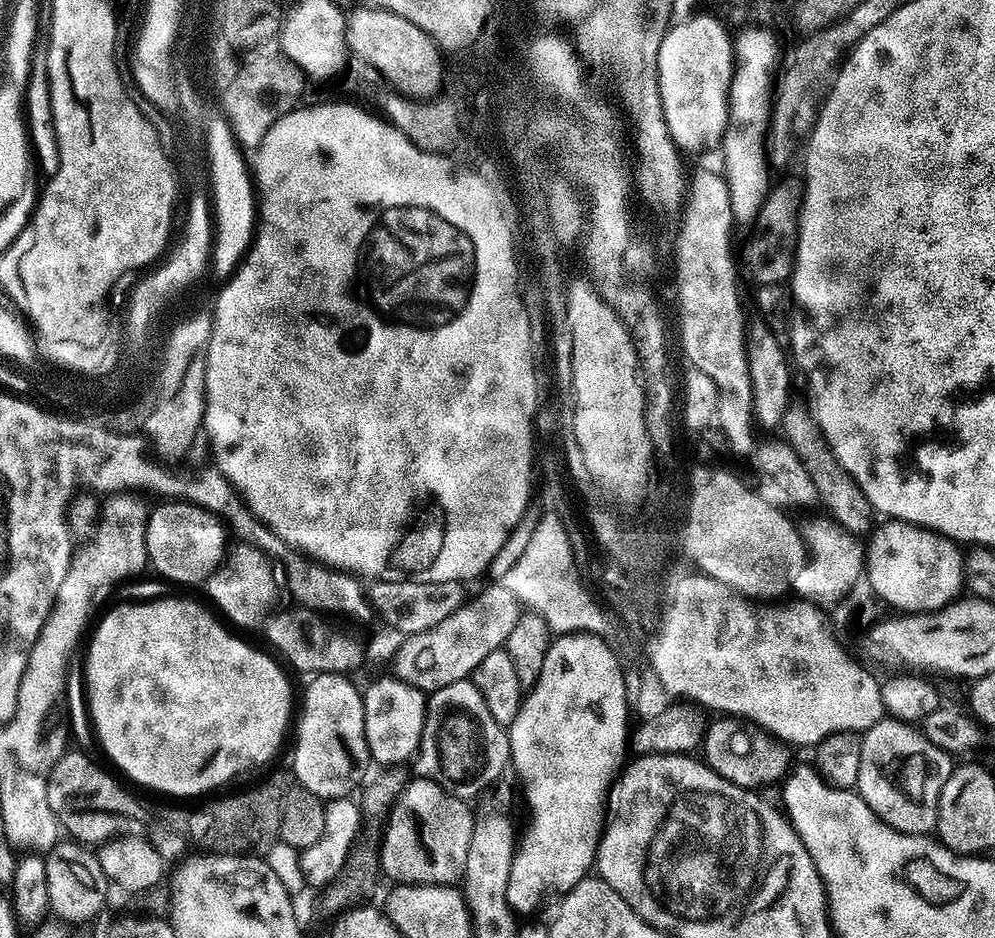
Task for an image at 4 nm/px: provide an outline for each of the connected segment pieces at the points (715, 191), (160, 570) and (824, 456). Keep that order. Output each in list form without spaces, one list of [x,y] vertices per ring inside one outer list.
[[[719,171],[716,172],[696,172],[690,176],[690,183],[686,188],[686,203],[683,207],[683,217],[679,222],[678,235],[675,238],[674,249],[676,252],[676,265],[679,269],[679,278],[683,287],[683,303],[684,303],[684,343],[687,344],[688,354],[691,362],[702,370],[702,374],[706,374],[706,378],[710,378],[714,382],[716,389],[720,391],[721,408],[719,415],[723,421],[723,439],[728,439],[728,444],[740,456],[751,457],[758,448],[756,442],[757,429],[754,427],[754,417],[752,414],[752,387],[750,386],[750,366],[748,365],[748,346],[746,343],[746,323],[744,324],[744,308],[740,305],[740,288],[736,285],[736,268],[738,272],[738,264],[732,261],[732,228],[734,229],[734,221],[732,211],[730,210],[730,190],[728,182],[724,179]]]
[[[186,500],[160,503],[164,504],[149,511],[144,535],[151,571],[156,571],[157,573],[153,573],[157,577],[165,581],[173,580],[176,584],[203,585],[208,575],[225,558],[225,525],[207,508],[202,508],[198,504],[190,504]]]
[[[793,415],[787,421],[787,443],[791,444],[803,466],[806,466],[806,470],[809,471],[810,477],[814,480],[814,486],[817,487],[819,503],[833,516],[831,519],[845,532],[850,532],[857,538],[867,537],[874,528],[874,523],[872,524],[874,509],[871,502],[866,498],[866,494],[862,494],[862,490],[856,485],[852,475],[836,461],[824,437],[820,435],[820,429],[812,421],[811,415],[803,415],[796,417]]]

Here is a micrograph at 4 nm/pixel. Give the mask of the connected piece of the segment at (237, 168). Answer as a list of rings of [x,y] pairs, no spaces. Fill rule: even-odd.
[[[223,114],[217,117],[211,117],[208,121],[206,152],[208,171],[210,172],[210,200],[214,205],[214,244],[220,247],[225,259],[235,265],[239,265],[254,239],[254,225],[258,220],[258,200],[249,167],[247,170],[242,156],[244,155],[243,151],[236,143],[236,137],[232,133],[232,128],[229,126]]]

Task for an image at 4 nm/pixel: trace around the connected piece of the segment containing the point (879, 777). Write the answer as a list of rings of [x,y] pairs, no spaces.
[[[885,718],[870,726],[860,736],[862,759],[858,766],[858,782],[855,791],[894,830],[922,836],[931,833],[936,827],[938,818],[938,798],[942,794],[942,786],[946,786],[946,778],[950,778],[954,760],[949,753],[934,746],[933,742],[923,736],[919,727],[905,723],[902,720]]]

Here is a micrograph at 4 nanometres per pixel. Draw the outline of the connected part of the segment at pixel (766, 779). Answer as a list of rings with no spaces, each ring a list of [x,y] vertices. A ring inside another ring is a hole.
[[[736,718],[713,720],[716,721],[707,725],[702,745],[702,759],[709,768],[722,778],[753,790],[764,790],[767,784],[779,785],[787,777],[794,756],[784,741]]]

